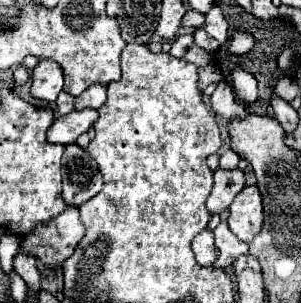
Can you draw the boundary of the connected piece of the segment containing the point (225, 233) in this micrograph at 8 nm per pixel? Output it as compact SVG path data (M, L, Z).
M220 222L220 224L213 231L214 236L218 238L218 248L220 248L220 256L216 258L216 262L212 266L218 266L218 268L228 268L232 264L232 260L240 254L246 254L248 252L248 244L234 238L234 234L229 229L227 222Z

